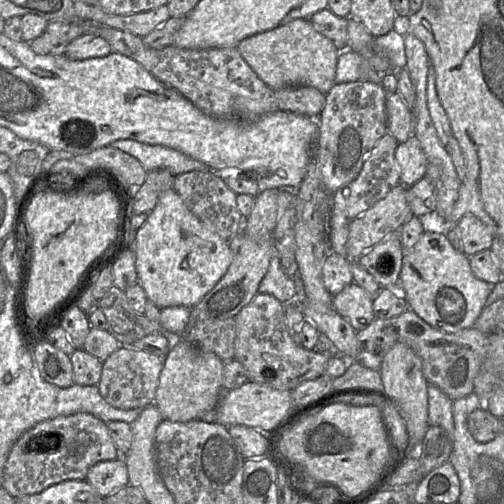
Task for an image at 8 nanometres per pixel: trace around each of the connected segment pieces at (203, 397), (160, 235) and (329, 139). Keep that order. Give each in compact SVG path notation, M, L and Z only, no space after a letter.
M185 339L169 350L159 376L153 404L163 419L174 422L188 422L200 419L215 409L222 393L224 362L214 353L206 352Z
M168 189L160 194L156 206L136 231L131 249L135 251L138 283L145 291L147 299L160 309L170 306L192 308L223 277L232 262L229 241L223 239L191 213L174 189Z
M371 81L335 83L326 94L318 124L314 156L317 158L324 189L335 193L358 176L366 156L388 132L385 89L382 84Z

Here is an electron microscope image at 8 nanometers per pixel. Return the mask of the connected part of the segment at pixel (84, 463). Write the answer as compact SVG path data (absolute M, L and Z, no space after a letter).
M85 412L57 416L35 424L15 441L3 469L1 487L14 498L38 494L66 480L85 480L88 470L94 464L116 458L119 458L119 451L110 437L107 423Z

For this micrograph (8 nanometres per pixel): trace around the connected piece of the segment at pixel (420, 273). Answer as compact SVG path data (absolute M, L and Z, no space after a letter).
M429 225L416 244L405 250L398 287L409 309L436 329L455 333L472 328L492 286L472 273L469 257L456 250L439 227Z

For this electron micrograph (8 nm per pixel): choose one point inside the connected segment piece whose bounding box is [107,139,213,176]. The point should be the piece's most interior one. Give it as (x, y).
(152, 157)

